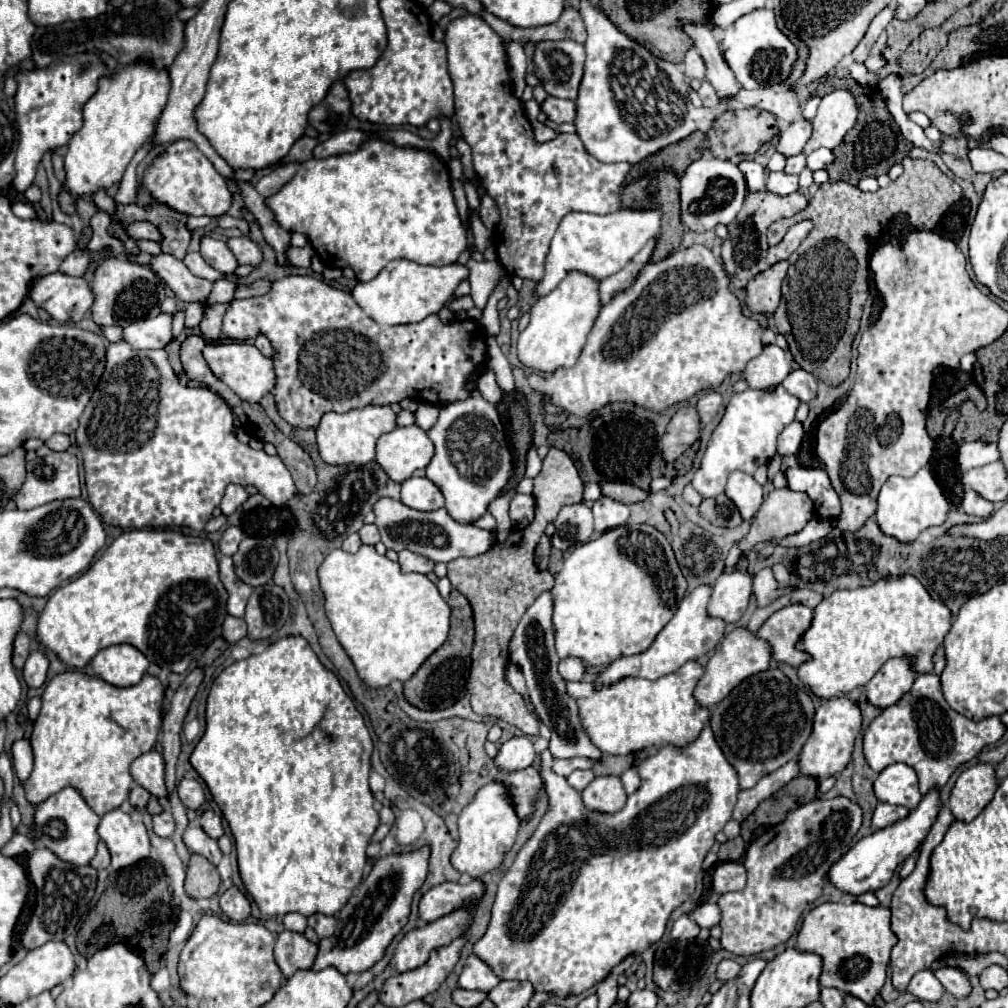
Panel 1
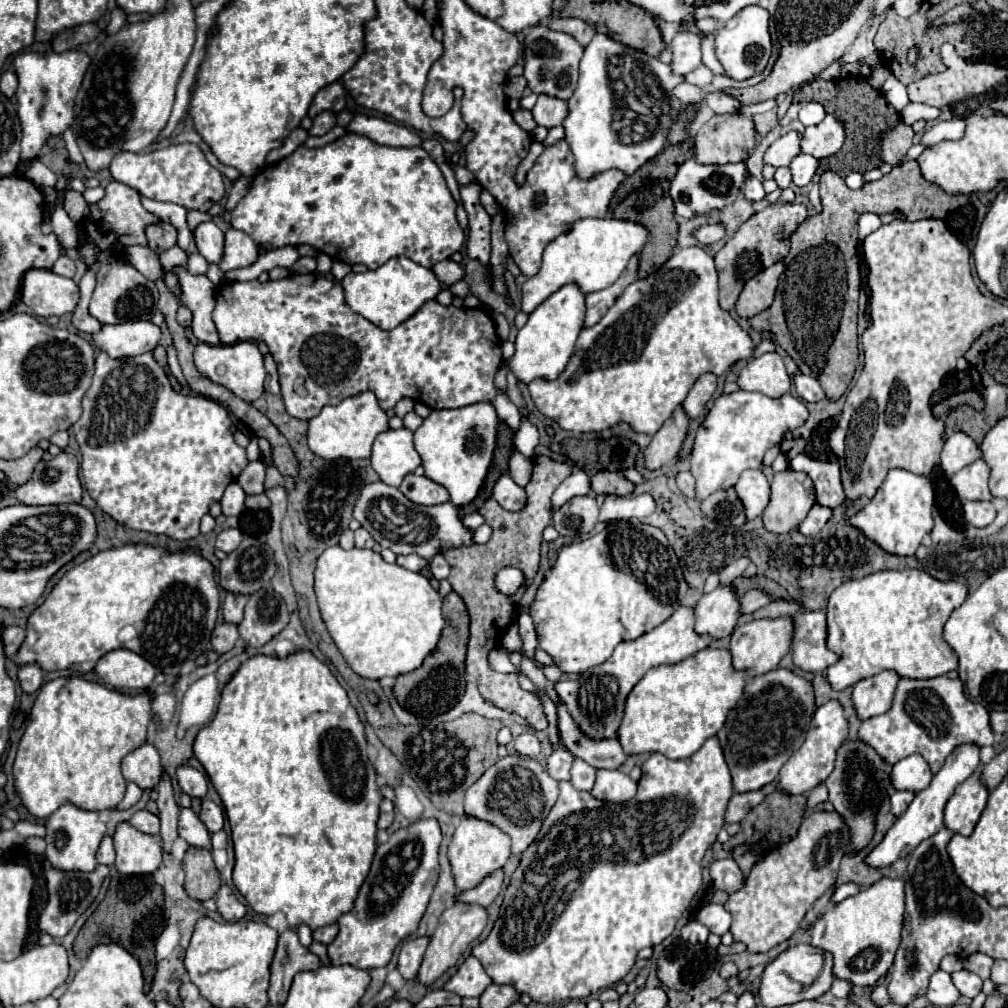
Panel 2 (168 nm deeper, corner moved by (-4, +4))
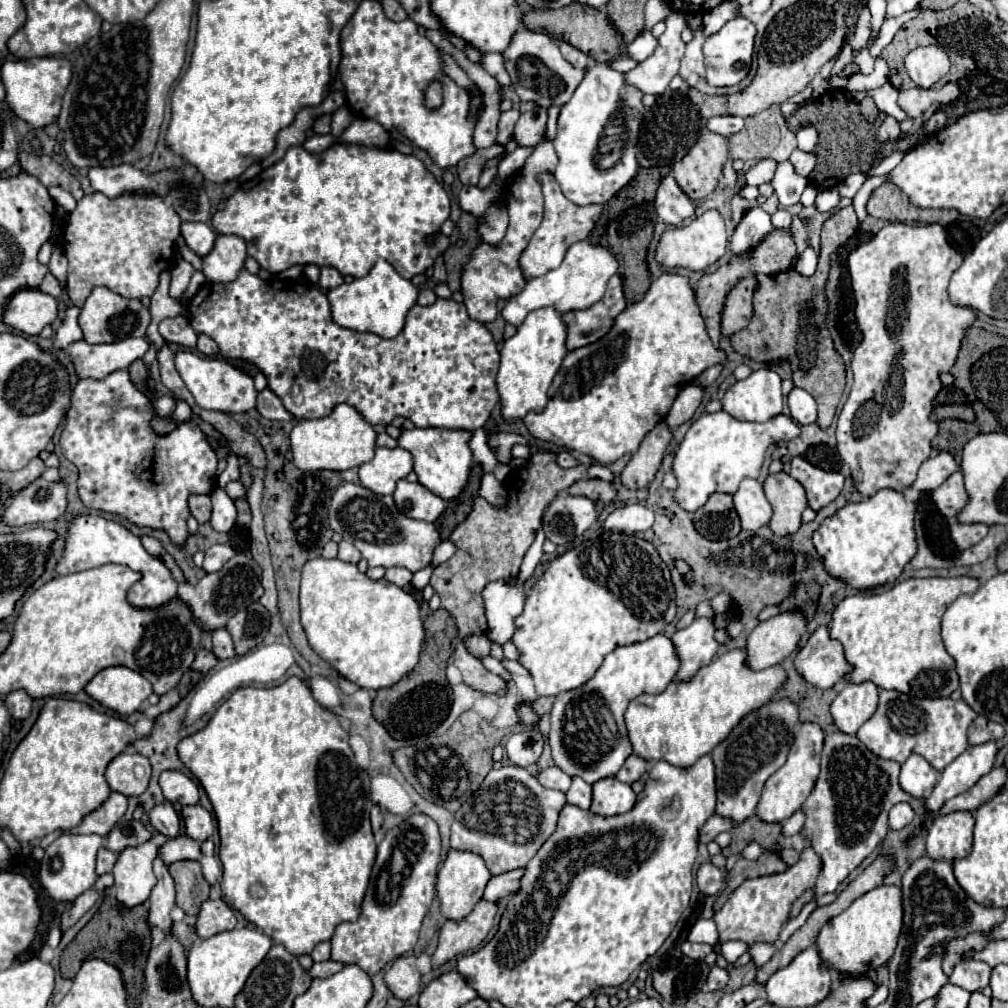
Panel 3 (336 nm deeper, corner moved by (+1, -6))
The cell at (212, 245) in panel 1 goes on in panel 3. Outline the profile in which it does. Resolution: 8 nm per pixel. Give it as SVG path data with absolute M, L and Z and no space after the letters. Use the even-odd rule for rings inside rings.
M186 221L182 223L180 227L182 231L182 237L186 241L186 245L200 257L208 255L214 247L214 241L216 241L216 233L210 225L206 223L192 223L192 221Z

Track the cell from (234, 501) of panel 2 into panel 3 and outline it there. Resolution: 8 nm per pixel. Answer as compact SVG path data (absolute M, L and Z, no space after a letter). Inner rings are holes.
M216 489L212 491L212 517L210 517L210 525L214 531L230 531L236 523L236 507L234 501L226 495L224 489Z

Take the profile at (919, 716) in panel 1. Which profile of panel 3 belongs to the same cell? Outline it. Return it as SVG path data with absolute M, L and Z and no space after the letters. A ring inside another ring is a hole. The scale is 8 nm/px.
M880 689L876 713L858 729L856 737L878 757L904 763L912 753L922 755L934 769L942 771L962 751L968 749L968 725L976 719L976 711L964 701L954 699L916 699L900 691Z

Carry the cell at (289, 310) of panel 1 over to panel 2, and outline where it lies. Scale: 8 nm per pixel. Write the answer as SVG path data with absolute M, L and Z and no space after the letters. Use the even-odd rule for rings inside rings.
M307 273L307 275L289 275L285 279L279 279L279 281L267 281L267 283L259 283L257 279L253 281L247 281L247 283L241 283L241 281L225 281L223 285L217 287L217 307L213 311L213 321L215 321L215 327L219 331L219 339L223 345L233 345L233 343L239 343L239 341L265 341L275 363L277 363L277 369L279 369L279 385L281 385L281 397L283 397L283 403L285 403L285 409L287 413L291 413L291 417L297 417L297 419L303 419L303 421L309 421L313 419L325 405L339 405L343 399L347 397L355 397L363 391L373 391L379 399L379 405L387 411L391 407L395 407L395 403L401 399L401 397L411 397L413 401L419 401L419 403L425 403L429 405L431 409L457 409L457 407L465 407L465 405L473 405L473 403L479 403L479 401L493 401L497 389L495 389L495 383L493 383L493 377L503 361L501 357L501 339L495 331L495 321L487 315L487 311L475 307L475 309L469 309L469 307L443 307L439 305L437 301L427 301L413 317L409 317L405 323L401 323L399 327L391 329L391 331L383 331L379 329L377 325L373 325L371 321L367 321L363 315L351 311L351 307L347 305L345 301L345 293L343 293L343 287L339 281L329 281L325 275L321 273Z

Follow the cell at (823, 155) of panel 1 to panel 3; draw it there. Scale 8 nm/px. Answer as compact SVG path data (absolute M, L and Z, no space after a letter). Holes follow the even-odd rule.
M782 161L776 167L772 185L774 185L774 191L776 191L778 199L780 199L780 205L790 207L790 205L796 205L800 201L800 195L806 189L808 179L800 177L794 171L794 167L790 165L790 161Z

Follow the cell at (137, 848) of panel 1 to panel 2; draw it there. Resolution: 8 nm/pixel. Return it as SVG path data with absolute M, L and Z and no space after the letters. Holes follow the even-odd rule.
M123 821L117 825L113 841L117 851L115 867L121 875L155 873L161 865L163 851L157 835L139 833L139 829L135 829L129 821Z

